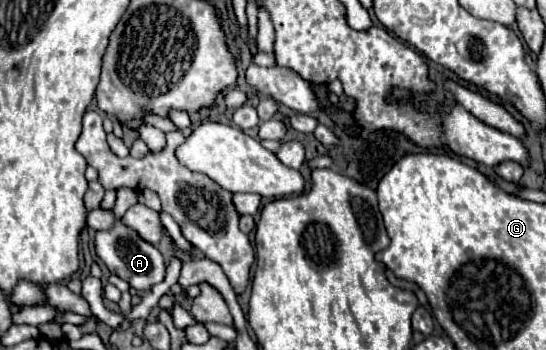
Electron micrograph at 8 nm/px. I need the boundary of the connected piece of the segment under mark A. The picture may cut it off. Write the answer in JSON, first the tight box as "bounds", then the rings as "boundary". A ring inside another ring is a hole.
{"bounds":[95,189,165,291],"boundary":[[[119,189],[117,191],[117,201],[115,201],[115,223],[107,231],[97,231],[95,233],[95,251],[101,257],[101,261],[107,265],[107,269],[121,279],[125,279],[133,289],[137,291],[149,291],[155,283],[163,281],[165,277],[165,261],[161,253],[147,243],[145,239],[139,239],[131,227],[123,223],[123,213],[137,203],[137,193],[133,189]]]}

